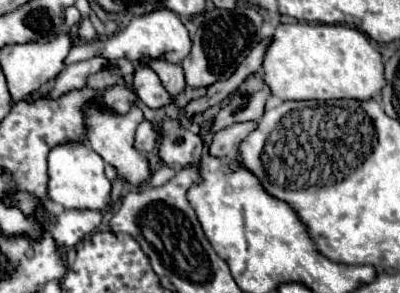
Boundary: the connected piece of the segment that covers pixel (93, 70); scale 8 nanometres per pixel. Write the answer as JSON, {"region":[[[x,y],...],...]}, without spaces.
{"region":[[[101,56],[97,58],[87,58],[87,60],[81,60],[81,62],[75,62],[75,64],[69,64],[61,70],[61,74],[57,76],[55,80],[55,86],[49,90],[49,94],[53,98],[73,90],[73,88],[83,88],[89,80],[91,74],[97,74],[101,68],[105,68],[109,62]]]}

